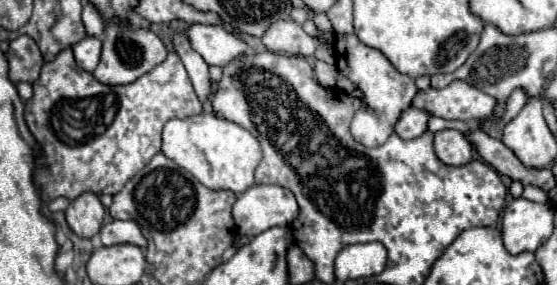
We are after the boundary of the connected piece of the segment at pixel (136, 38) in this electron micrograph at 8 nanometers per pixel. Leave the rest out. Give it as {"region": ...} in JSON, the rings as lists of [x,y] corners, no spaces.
{"region":[[[109,19],[105,27],[105,37],[103,37],[101,61],[93,71],[93,75],[97,81],[105,85],[125,85],[149,73],[155,65],[163,63],[165,57],[167,57],[167,49],[153,31],[131,27],[127,21],[121,21],[121,19]]]}

